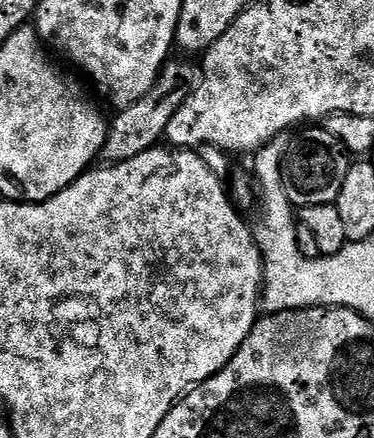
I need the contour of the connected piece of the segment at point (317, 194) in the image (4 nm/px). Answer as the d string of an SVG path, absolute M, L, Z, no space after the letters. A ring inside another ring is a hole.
M319 125L303 130L298 132L300 135L296 139L290 140L287 154L283 157L283 194L296 209L334 203L341 193L341 185L345 185L345 173L349 173L353 162L344 143L333 137L333 133Z

